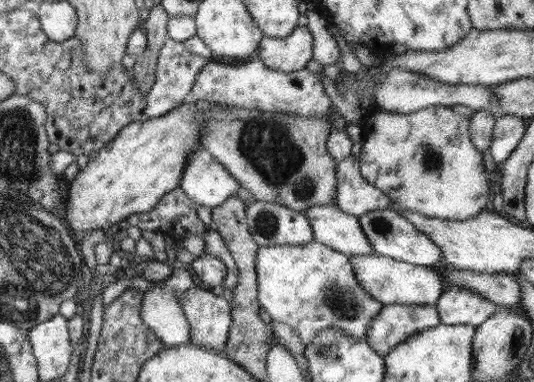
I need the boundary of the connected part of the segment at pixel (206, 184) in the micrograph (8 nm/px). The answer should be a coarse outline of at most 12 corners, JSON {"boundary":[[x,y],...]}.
{"boundary":[[204,147],[188,154],[179,187],[212,209],[241,186]]}

